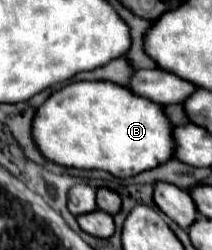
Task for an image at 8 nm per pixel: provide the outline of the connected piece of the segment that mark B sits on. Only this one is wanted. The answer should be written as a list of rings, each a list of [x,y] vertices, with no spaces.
[[[79,81],[55,91],[35,113],[31,137],[41,155],[69,169],[99,169],[129,179],[173,157],[173,127],[163,107],[109,81]]]

